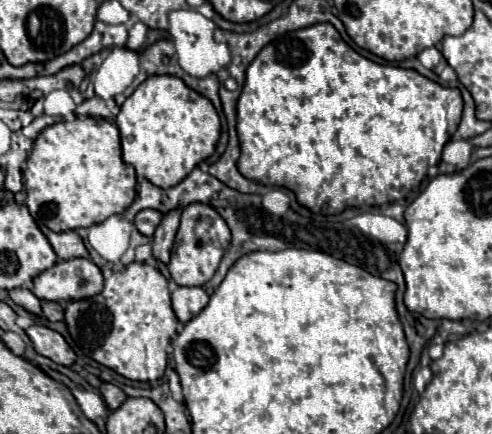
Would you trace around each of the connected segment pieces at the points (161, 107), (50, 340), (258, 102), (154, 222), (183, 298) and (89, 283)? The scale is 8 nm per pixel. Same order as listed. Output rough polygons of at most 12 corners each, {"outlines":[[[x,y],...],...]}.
{"outlines":[[[180,78],[116,116],[124,162],[158,188],[214,154],[220,118]],[[34,324],[26,330],[38,354],[72,366],[74,350],[54,330]],[[324,22],[266,44],[238,170],[336,216],[406,198],[462,94]],[[140,210],[134,226],[146,238],[162,222],[162,212]],[[178,286],[172,294],[176,318],[186,324],[208,304],[202,288]],[[86,258],[34,278],[40,300],[74,302],[102,292],[102,270]]]}

